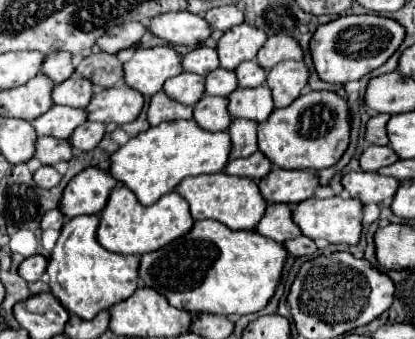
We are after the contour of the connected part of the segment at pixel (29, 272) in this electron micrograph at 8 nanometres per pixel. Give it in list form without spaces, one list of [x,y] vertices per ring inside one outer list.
[[[31,255],[31,257],[21,261],[17,271],[27,283],[33,283],[45,273],[45,269],[47,269],[47,259],[43,255]]]

